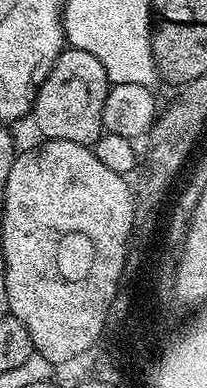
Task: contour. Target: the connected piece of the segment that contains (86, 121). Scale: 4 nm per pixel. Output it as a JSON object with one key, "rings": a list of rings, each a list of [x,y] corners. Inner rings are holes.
{"rings":[[[67,46],[52,65],[48,77],[38,90],[32,108],[32,120],[38,126],[43,140],[63,139],[93,145],[104,134],[102,114],[104,113],[104,97],[108,97],[112,84],[106,67],[100,65],[91,51]]]}

